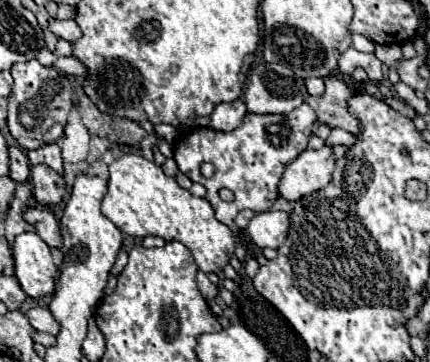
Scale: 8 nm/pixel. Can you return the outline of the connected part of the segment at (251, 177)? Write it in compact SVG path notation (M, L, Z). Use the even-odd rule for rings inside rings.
M303 103L287 115L253 115L247 113L243 125L235 131L215 131L211 127L193 127L189 135L179 137L175 141L173 157L179 165L179 171L185 173L191 181L201 183L207 189L205 199L215 209L215 217L238 231L235 217L241 209L251 209L255 213L269 211L275 199L279 197L279 181L283 177L285 167L297 159L299 153L307 149L307 141L313 133L313 123L317 121L315 111ZM203 161L211 161L215 165L215 175L205 179L199 173L199 165ZM227 187L235 193L233 203L223 201L219 197L219 189Z

